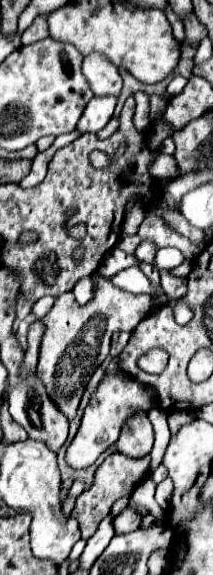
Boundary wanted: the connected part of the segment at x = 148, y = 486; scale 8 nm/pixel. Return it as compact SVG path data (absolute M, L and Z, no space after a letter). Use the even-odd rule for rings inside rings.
M145 479L135 491L133 491L133 495L131 495L131 499L141 507L141 509L145 509L149 515L153 515L153 525L157 525L157 523L163 523L163 519L165 519L165 515L163 515L163 509L159 507L159 503L153 499L153 493L155 493L155 483L153 483L153 479Z

